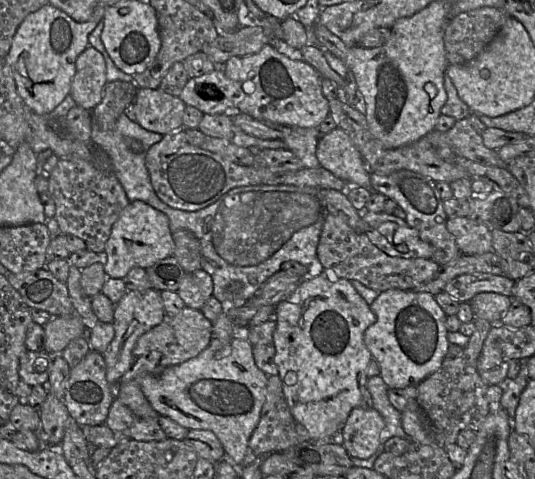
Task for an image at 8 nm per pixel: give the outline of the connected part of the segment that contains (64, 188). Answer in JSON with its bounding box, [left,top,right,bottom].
[48,159,129,254]

